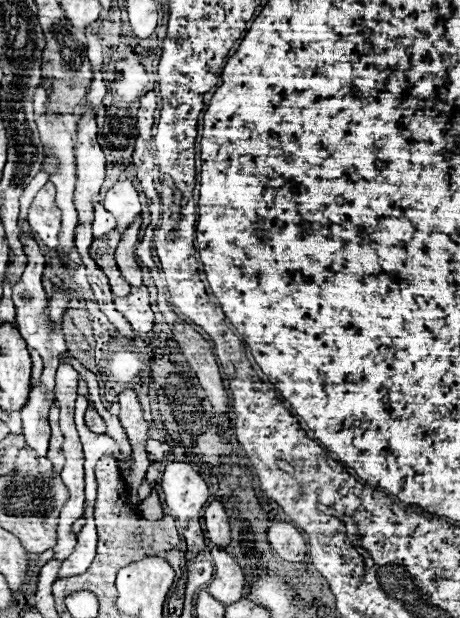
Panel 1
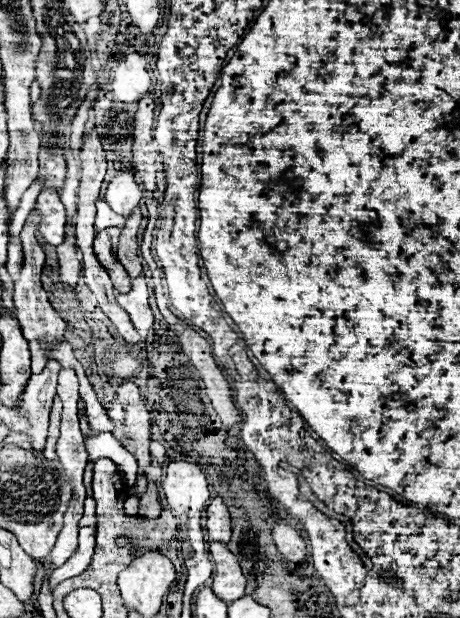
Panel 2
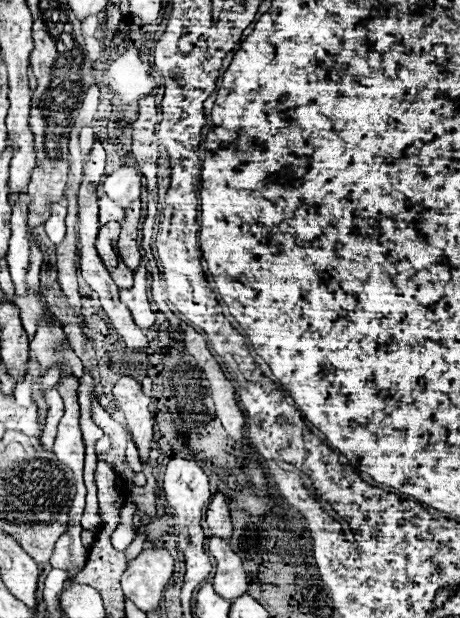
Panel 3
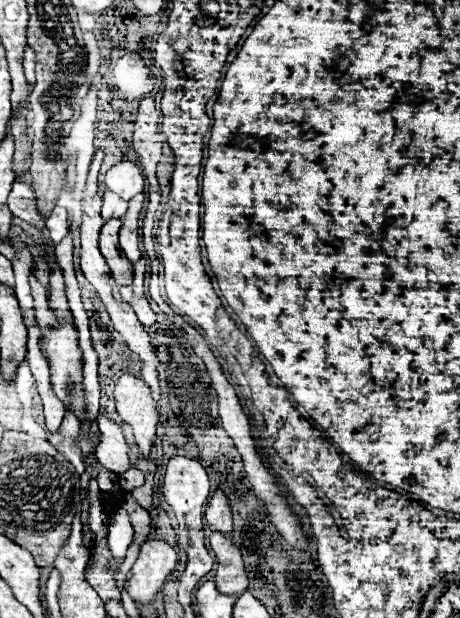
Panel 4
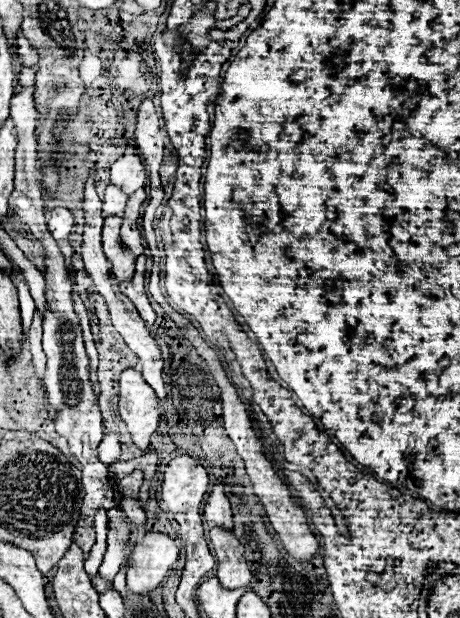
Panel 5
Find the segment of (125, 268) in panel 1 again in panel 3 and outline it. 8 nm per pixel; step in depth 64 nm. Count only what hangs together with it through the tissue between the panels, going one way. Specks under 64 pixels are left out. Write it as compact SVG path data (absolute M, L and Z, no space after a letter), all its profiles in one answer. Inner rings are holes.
M140 198L126 208L126 218L122 222L122 232L118 240L118 252L130 270L136 270L140 264L140 246L138 246L138 222L140 222Z

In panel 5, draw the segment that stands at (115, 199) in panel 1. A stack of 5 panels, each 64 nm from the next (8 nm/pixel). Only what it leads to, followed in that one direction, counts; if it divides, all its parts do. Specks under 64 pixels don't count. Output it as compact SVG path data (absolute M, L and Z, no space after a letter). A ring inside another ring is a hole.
M138 154L120 156L110 168L110 182L120 186L126 194L136 192L146 184L146 170Z

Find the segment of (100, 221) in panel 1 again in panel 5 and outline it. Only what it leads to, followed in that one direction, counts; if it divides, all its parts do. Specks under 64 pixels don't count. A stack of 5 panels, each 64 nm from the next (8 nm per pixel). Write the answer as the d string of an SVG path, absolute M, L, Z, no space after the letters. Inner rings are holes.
M110 184L104 190L104 216L112 216L112 214L124 214L124 206L126 206L126 194L122 192L122 188L118 190L118 186Z

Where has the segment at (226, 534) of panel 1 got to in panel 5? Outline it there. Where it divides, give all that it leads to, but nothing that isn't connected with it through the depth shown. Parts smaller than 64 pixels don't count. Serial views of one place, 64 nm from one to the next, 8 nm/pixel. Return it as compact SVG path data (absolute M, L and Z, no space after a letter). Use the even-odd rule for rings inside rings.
M216 484L212 488L212 492L208 494L206 504L204 504L204 518L208 522L214 522L218 526L232 530L232 510L230 510L230 502L222 490L222 484Z

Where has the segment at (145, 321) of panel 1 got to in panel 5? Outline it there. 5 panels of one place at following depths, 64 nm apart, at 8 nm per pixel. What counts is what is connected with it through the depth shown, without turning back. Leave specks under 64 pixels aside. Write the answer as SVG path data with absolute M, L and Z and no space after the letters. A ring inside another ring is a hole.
M142 254L142 256L136 258L136 274L134 274L134 278L130 282L126 282L126 284L122 282L120 290L122 290L122 294L126 294L134 302L140 316L150 326L156 320L156 312L152 310L152 306L148 302L148 296L146 296L146 290L144 290L144 264L146 264L146 256Z

